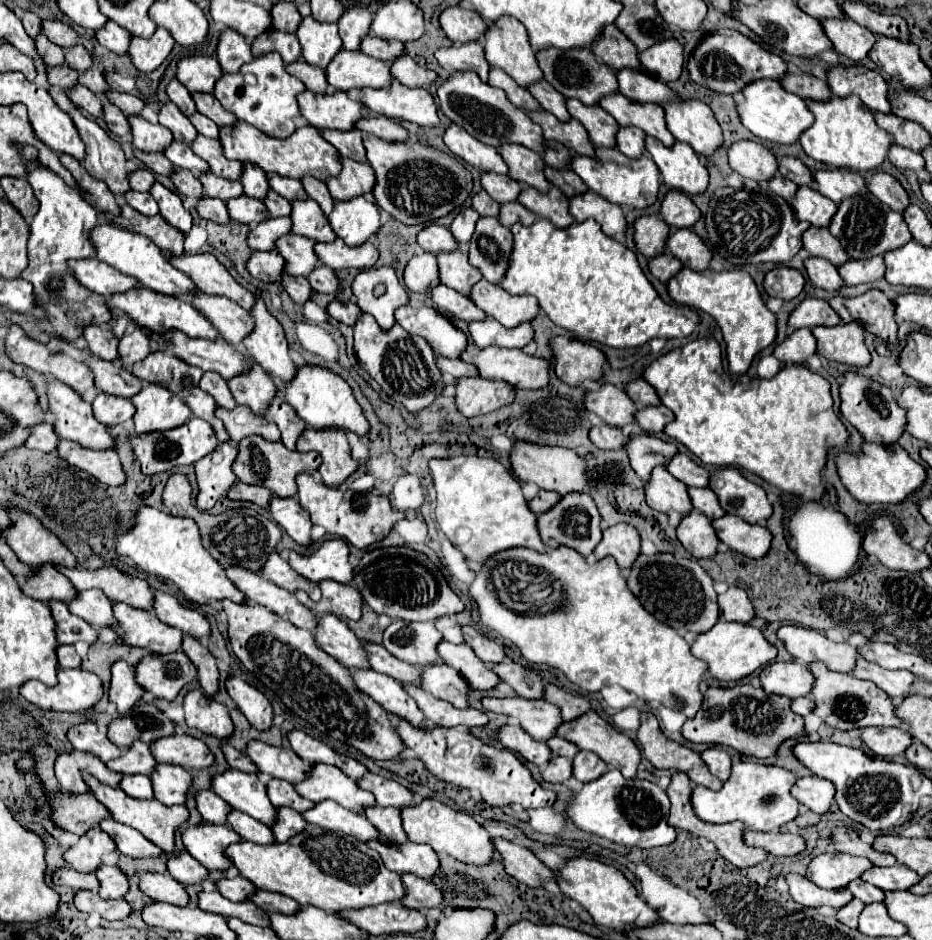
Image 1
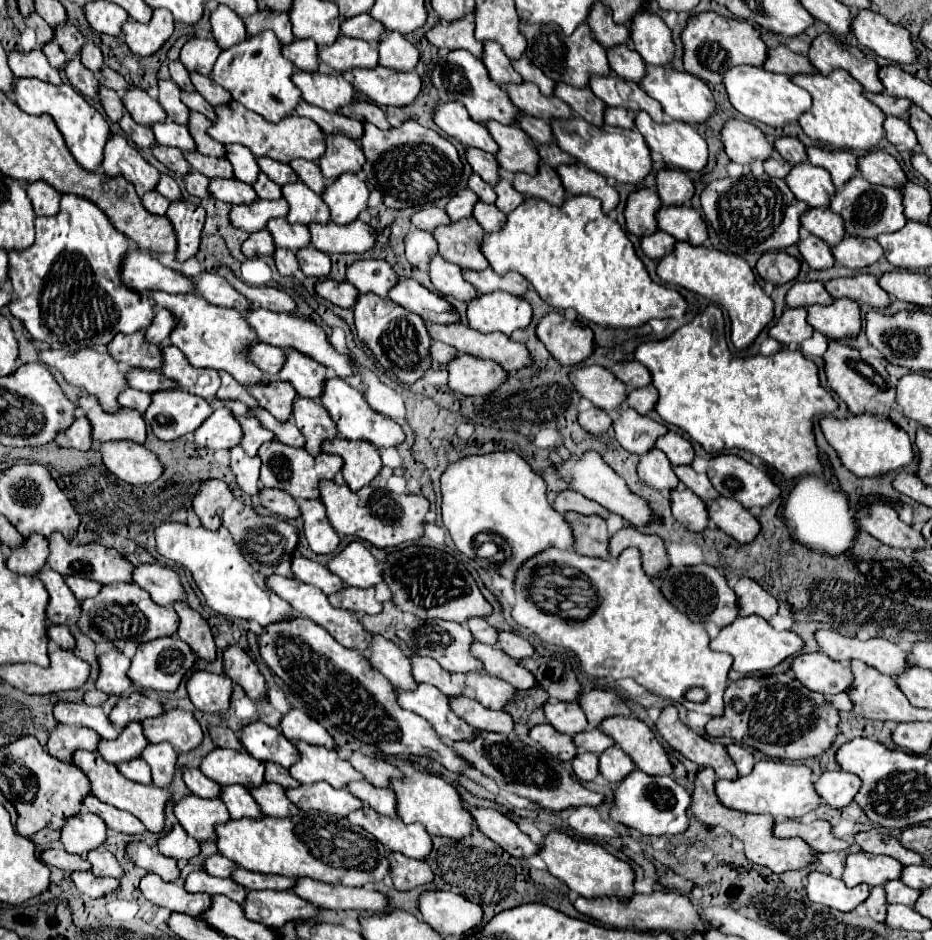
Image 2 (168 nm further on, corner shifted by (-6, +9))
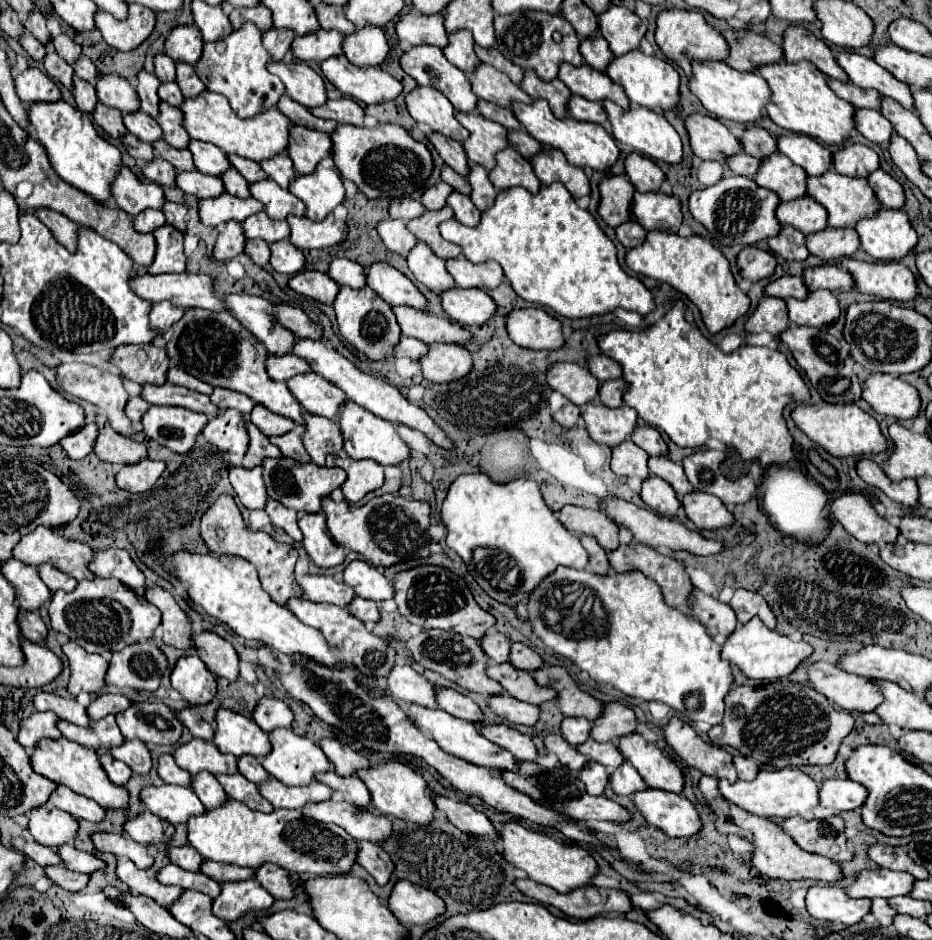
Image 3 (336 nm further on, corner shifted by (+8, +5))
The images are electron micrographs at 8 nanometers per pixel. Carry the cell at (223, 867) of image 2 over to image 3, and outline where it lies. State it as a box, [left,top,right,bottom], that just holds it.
[165,846,201,872]

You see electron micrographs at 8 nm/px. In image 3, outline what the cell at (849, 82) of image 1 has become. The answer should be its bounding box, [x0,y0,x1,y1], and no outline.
[783,26,845,82]

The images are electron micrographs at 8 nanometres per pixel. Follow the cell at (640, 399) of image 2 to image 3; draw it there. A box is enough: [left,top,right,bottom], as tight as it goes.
[599,380,625,408]

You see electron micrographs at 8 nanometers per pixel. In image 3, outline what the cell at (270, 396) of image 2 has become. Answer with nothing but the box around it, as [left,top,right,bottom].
[251,404,295,436]

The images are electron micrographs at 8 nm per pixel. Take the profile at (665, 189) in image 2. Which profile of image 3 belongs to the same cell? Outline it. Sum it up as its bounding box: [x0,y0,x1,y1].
[625,152,665,192]

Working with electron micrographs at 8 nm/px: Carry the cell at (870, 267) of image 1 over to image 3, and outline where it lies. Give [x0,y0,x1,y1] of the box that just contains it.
[807,228,859,262]

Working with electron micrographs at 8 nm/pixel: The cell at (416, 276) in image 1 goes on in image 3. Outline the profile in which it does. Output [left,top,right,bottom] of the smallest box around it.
[377,218,417,258]

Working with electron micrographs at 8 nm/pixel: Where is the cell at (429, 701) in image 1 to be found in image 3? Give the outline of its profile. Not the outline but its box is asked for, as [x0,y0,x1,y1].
[479,724,537,762]

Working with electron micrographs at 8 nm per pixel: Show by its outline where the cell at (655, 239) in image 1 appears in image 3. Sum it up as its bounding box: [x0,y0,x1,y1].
[597,174,633,226]

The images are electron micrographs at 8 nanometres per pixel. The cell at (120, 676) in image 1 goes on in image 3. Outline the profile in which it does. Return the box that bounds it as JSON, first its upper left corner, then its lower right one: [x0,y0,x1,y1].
[61,642,107,696]

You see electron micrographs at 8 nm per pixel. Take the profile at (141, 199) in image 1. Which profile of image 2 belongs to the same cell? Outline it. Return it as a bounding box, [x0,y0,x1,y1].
[143,190,169,214]

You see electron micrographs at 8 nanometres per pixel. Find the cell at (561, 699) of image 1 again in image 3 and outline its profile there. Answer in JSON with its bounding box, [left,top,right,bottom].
[591,702,637,742]

